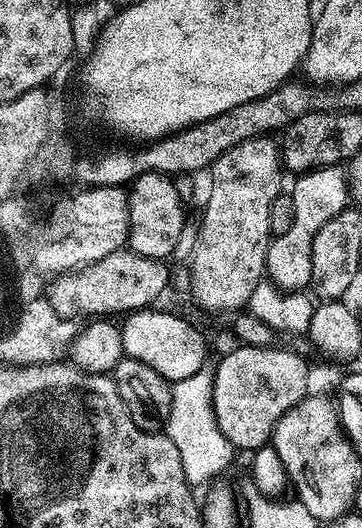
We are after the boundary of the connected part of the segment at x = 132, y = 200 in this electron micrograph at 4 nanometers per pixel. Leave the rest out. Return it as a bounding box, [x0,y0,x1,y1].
[128,173,186,259]

